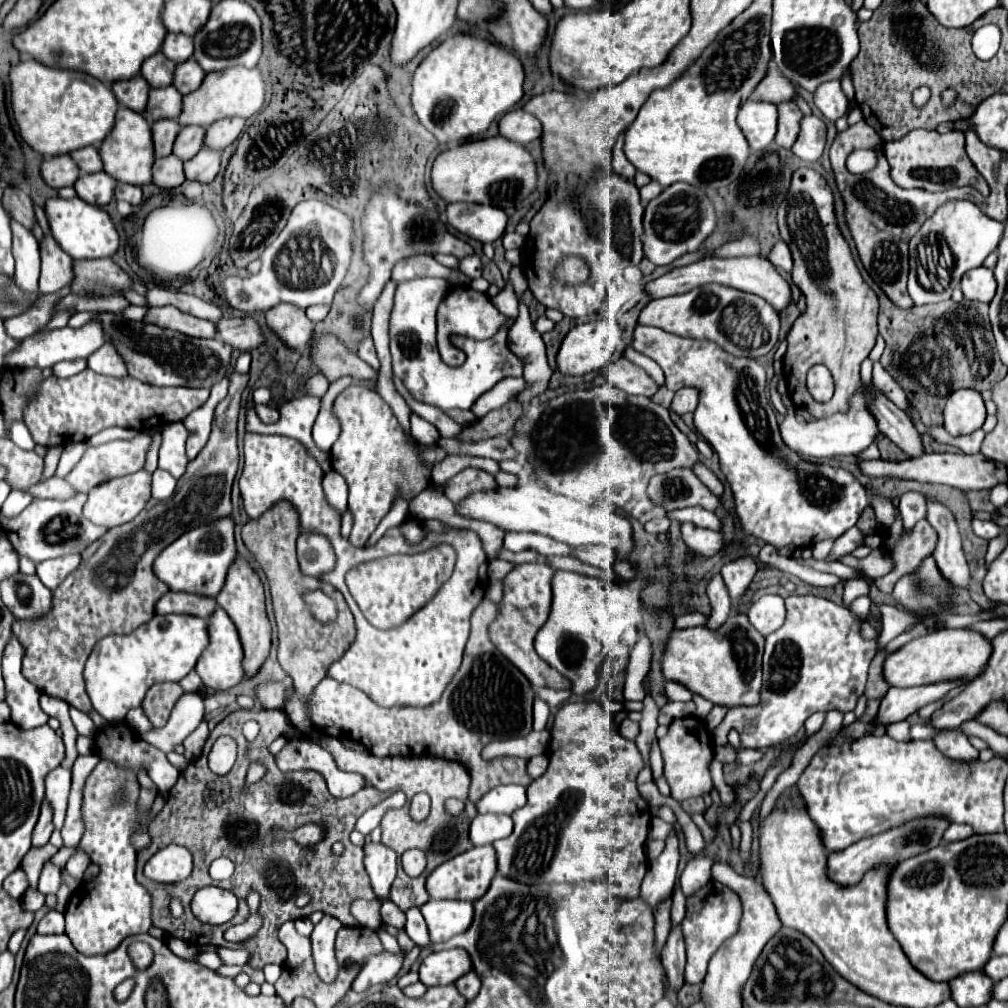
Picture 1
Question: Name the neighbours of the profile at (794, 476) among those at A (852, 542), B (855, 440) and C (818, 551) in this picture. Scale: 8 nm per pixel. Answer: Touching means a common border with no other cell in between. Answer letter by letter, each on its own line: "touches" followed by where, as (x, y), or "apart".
A: touches (846, 531)
B: touches (783, 442)
C: touches (822, 539)

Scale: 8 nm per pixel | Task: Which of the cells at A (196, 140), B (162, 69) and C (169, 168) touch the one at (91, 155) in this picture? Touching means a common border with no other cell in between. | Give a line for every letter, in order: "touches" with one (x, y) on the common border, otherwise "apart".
A: apart
B: apart
C: apart

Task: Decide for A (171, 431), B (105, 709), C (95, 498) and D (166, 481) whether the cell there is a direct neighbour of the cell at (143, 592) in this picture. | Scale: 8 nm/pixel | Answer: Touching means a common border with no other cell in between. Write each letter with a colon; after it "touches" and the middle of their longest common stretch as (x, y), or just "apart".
A: touches (184, 471)
B: touches (94, 646)
C: touches (131, 518)
D: touches (169, 496)

